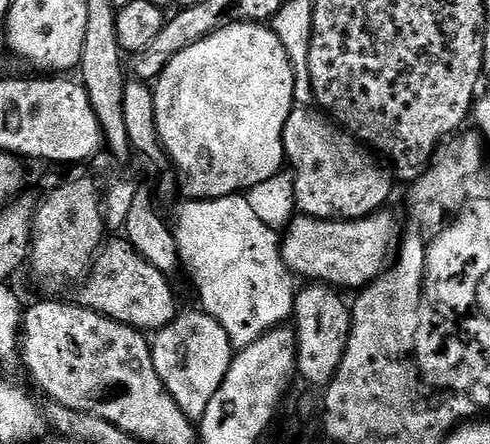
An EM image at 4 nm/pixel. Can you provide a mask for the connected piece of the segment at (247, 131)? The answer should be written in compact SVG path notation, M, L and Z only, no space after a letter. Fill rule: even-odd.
M234 23L228 27L222 27L212 35L206 35L201 41L189 45L189 49L181 49L181 53L177 53L177 57L173 57L173 61L169 61L169 65L165 65L159 78L154 80L153 90L155 92L157 127L163 142L163 150L166 158L175 162L176 169L174 168L174 170L181 180L181 191L183 187L184 196L193 199L216 199L226 195L247 193L259 182L268 181L284 170L283 134L285 133L285 121L289 121L291 108L296 106L295 74L281 41L275 36L275 32L271 30L270 26L263 23Z

